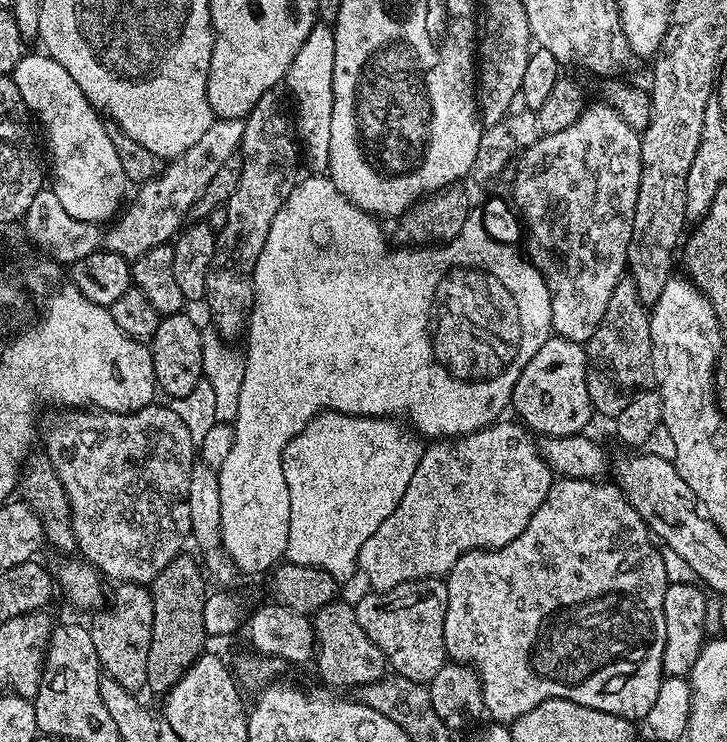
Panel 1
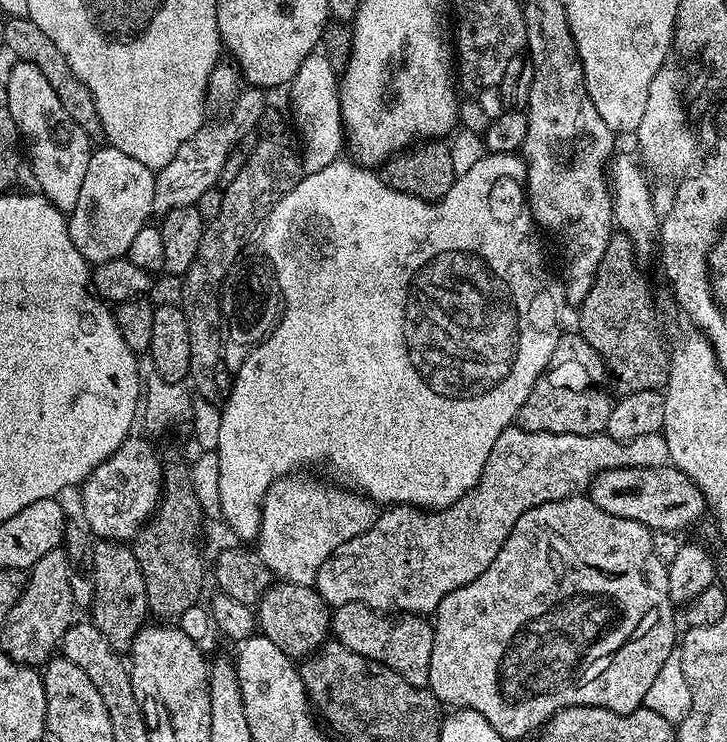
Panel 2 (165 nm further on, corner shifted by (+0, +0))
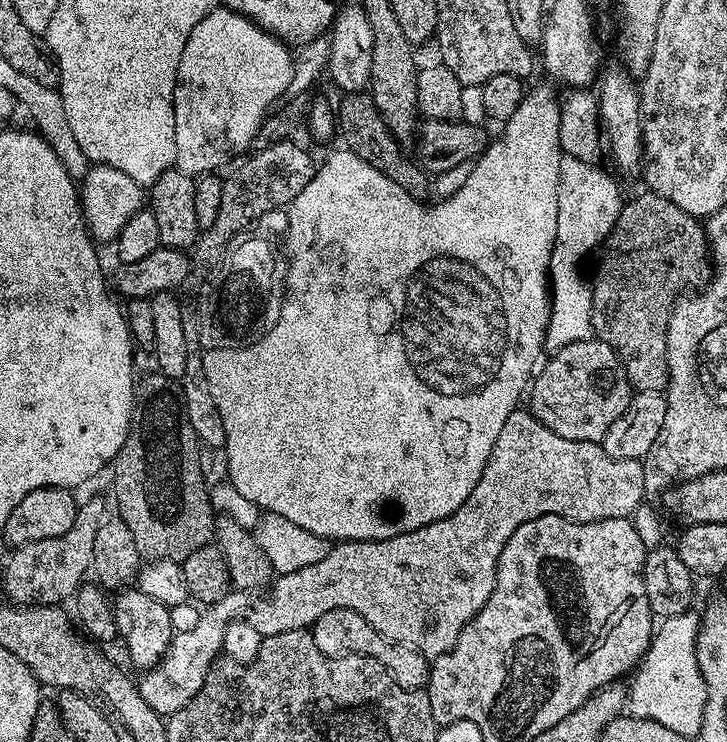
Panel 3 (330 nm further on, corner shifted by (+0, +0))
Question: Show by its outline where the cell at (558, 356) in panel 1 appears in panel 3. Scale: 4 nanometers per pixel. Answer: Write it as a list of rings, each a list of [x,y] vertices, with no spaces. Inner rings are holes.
[[[593,338],[555,349],[551,355],[548,361],[543,361],[544,369],[542,364],[530,384],[532,416],[542,426],[554,430],[558,438],[601,443],[606,430],[614,426],[614,418],[630,406],[634,395],[618,354],[606,342]]]

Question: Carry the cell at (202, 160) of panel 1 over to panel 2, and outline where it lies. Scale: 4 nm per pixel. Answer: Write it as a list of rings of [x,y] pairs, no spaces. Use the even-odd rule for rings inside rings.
[[[245,87],[237,96],[236,103],[224,114],[228,116],[222,117],[217,124],[205,123],[177,150],[174,158],[156,172],[152,211],[157,217],[163,218],[167,212],[178,206],[197,205],[206,190],[221,183],[220,175],[228,164],[228,155],[239,146],[243,136],[250,135],[252,131],[255,133],[258,125],[265,119],[264,96],[266,92],[263,88]]]

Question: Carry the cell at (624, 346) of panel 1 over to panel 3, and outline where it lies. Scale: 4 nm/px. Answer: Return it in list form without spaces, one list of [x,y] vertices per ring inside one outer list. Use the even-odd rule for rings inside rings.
[[[647,190],[641,192],[641,196],[621,207],[618,222],[599,253],[596,277],[590,280],[592,330],[595,339],[606,342],[618,354],[636,392],[664,392],[668,386],[668,319],[681,294],[707,285],[710,249],[705,225],[697,217],[686,214],[682,206],[674,206],[674,202],[670,202],[670,198],[662,198],[662,194]]]

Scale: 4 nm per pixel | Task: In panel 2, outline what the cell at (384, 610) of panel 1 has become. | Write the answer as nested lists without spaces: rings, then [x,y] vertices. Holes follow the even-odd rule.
[[[350,602],[338,606],[332,612],[331,635],[335,643],[354,650],[354,654],[362,654],[374,662],[382,662],[382,666],[390,666],[410,686],[428,688],[430,678],[430,654],[432,653],[433,625],[428,624],[420,614],[388,615],[378,612],[368,604]]]

